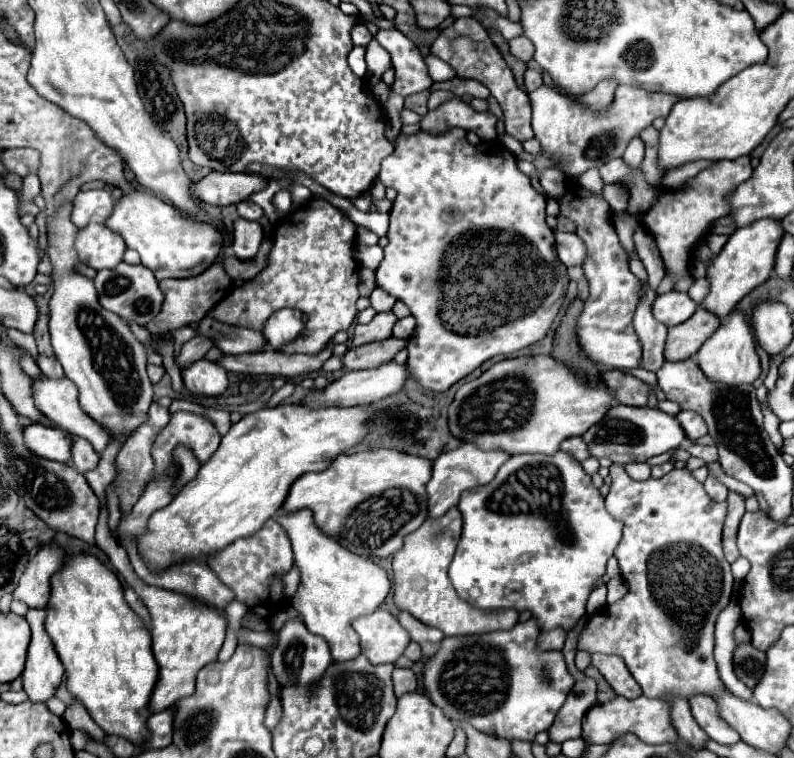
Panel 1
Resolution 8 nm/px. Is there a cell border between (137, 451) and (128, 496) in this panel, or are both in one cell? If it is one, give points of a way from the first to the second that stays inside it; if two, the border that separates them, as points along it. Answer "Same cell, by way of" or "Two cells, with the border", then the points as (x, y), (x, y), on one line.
Same cell, by way of (131, 475)

